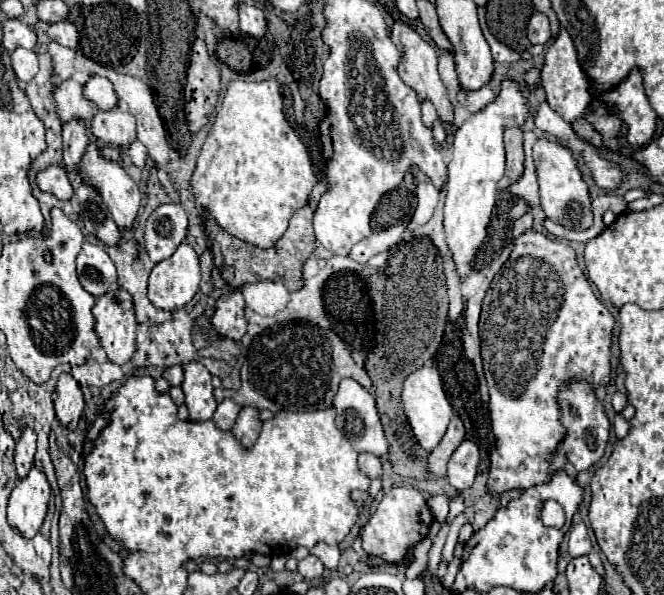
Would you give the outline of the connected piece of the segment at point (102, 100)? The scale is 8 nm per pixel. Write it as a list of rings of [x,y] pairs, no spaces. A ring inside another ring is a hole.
[[[93,76],[85,84],[85,92],[83,94],[85,94],[85,98],[93,100],[99,110],[111,110],[111,108],[117,106],[117,94],[113,90],[113,84],[107,78]]]

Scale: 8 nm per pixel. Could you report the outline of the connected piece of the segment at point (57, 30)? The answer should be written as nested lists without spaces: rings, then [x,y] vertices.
[[[63,20],[63,22],[55,22],[49,26],[47,30],[49,38],[61,46],[67,46],[67,48],[77,48],[79,44],[79,34],[77,34],[77,28],[75,24]]]

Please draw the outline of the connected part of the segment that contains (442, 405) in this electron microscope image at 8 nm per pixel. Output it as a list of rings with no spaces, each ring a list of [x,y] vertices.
[[[423,366],[423,368],[415,370],[413,374],[409,374],[405,384],[403,384],[401,400],[403,400],[405,416],[407,416],[409,424],[411,424],[411,430],[415,434],[417,442],[425,450],[433,450],[441,442],[441,438],[443,438],[443,434],[445,434],[445,430],[449,426],[449,420],[454,415],[448,395],[443,390],[439,372],[433,366]]]

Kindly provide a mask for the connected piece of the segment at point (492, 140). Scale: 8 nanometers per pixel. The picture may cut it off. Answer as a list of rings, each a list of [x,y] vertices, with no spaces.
[[[505,78],[493,102],[489,102],[483,110],[471,114],[471,118],[455,132],[451,162],[447,164],[449,176],[445,186],[445,234],[447,246],[453,252],[455,266],[461,276],[469,276],[473,272],[471,266],[475,262],[475,254],[487,238],[487,224],[495,208],[497,184],[505,172],[503,132],[511,126],[523,126],[529,116],[531,106],[529,100],[523,96],[519,84],[515,80]]]

